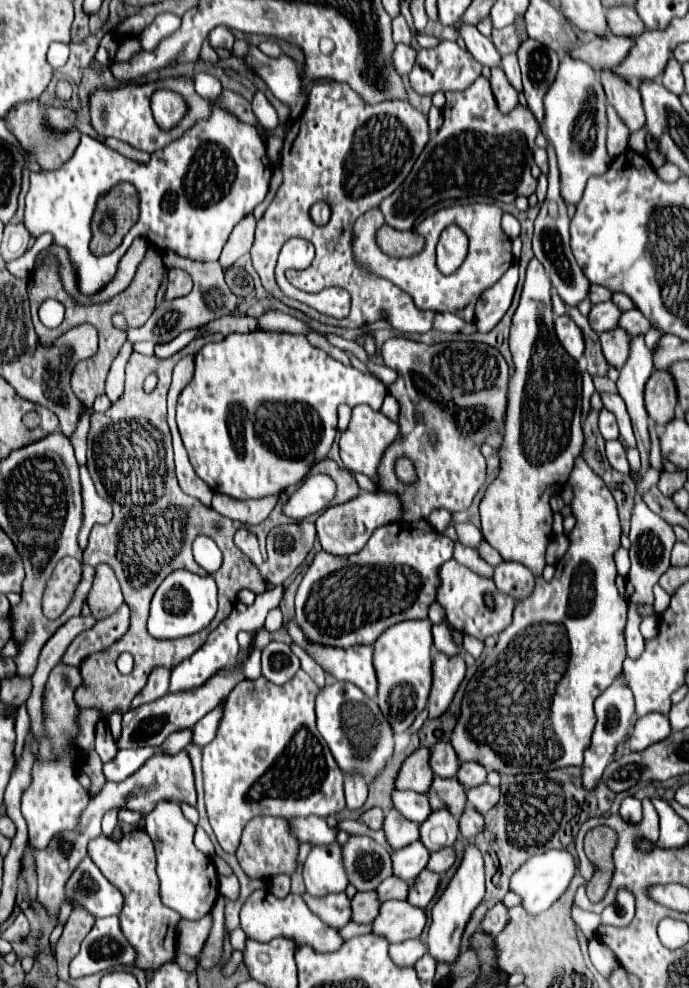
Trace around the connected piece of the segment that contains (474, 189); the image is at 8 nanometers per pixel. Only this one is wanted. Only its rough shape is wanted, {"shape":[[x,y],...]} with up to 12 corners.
{"shape":[[483,75],[445,95],[443,127],[379,207],[411,229],[443,199],[537,189],[541,123],[497,111]]}

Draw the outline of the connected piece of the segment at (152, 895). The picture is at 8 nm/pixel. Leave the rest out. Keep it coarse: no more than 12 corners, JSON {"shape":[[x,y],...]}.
{"shape":[[147,833],[101,835],[89,857],[123,893],[137,967],[175,957],[179,915],[159,899]]}

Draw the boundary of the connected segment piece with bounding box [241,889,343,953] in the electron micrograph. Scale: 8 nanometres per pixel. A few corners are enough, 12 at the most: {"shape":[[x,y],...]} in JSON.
{"shape":[[255,891],[241,909],[249,939],[291,937],[337,951],[343,937],[301,895]]}

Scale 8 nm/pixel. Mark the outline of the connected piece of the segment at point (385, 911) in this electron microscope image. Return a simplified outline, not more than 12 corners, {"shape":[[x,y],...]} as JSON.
{"shape":[[385,901],[373,933],[391,943],[419,937],[427,925],[421,907]]}

